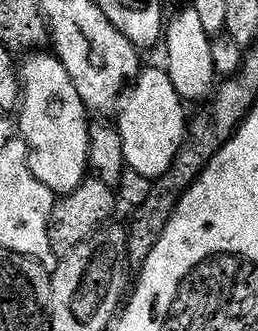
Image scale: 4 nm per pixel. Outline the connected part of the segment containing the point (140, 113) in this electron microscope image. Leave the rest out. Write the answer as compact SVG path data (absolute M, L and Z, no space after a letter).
M142 68L141 74L136 81L130 84L127 92L119 102L119 114L121 118L116 118L117 130L123 139L123 155L125 164L130 170L133 169L141 177L156 179L164 175L175 163L175 155L179 155L179 147L185 142L185 130L187 128L187 112L185 113L186 102L175 91L175 83L171 83L168 72L164 68L149 69Z

